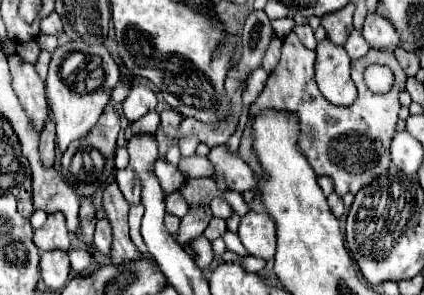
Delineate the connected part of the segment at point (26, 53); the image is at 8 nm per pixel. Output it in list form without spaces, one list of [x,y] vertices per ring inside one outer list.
[[[36,40],[16,44],[16,52],[27,62],[34,64],[39,56],[40,48]]]

